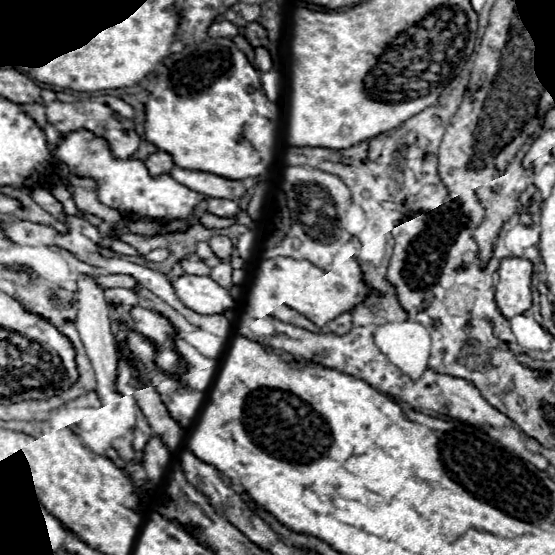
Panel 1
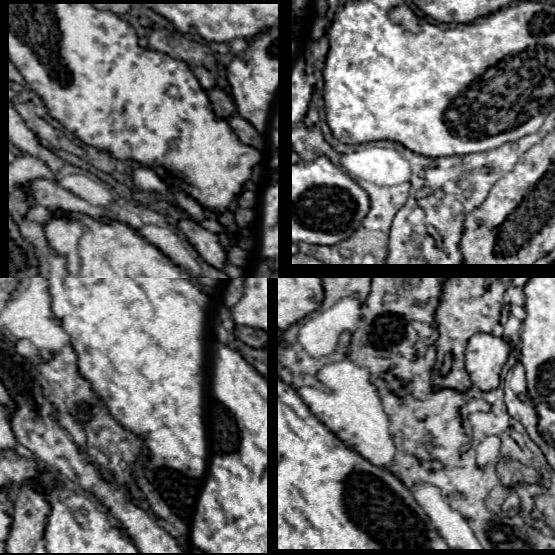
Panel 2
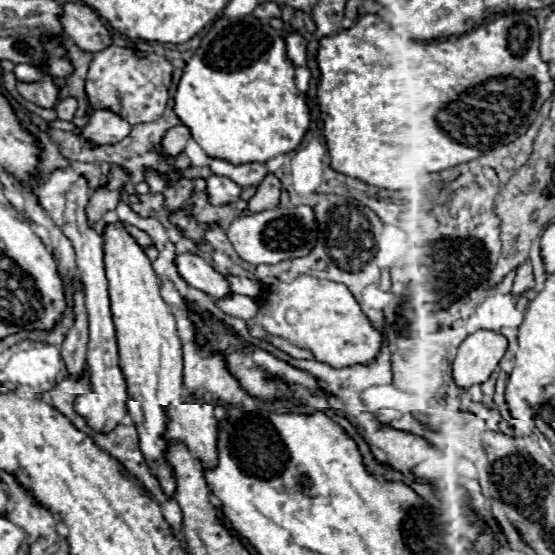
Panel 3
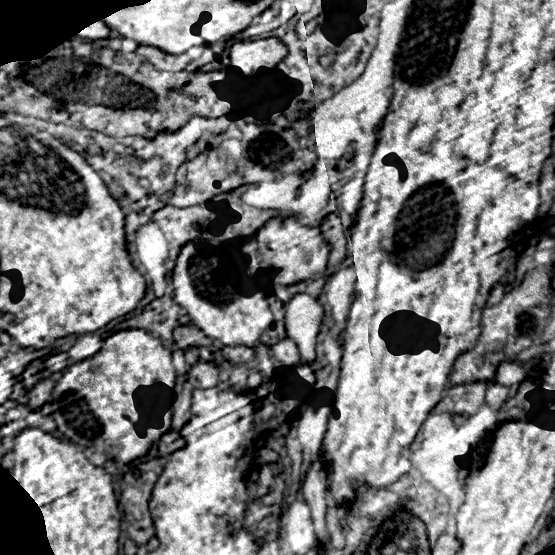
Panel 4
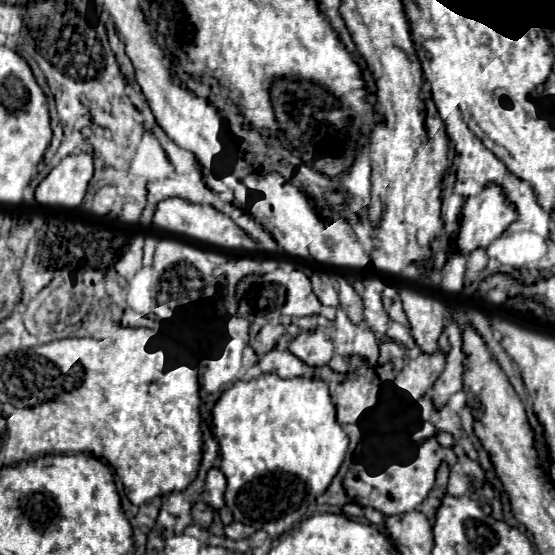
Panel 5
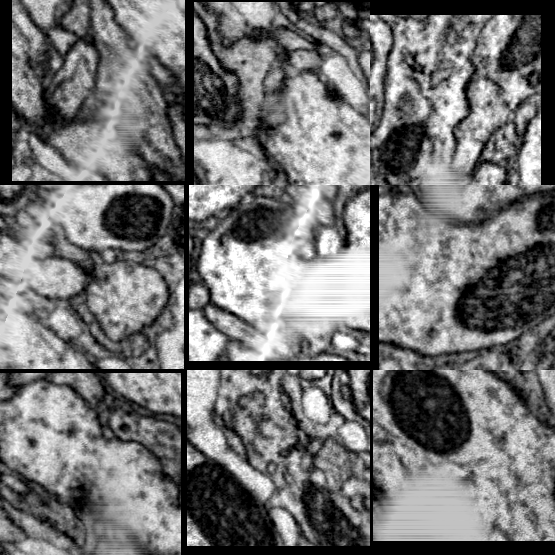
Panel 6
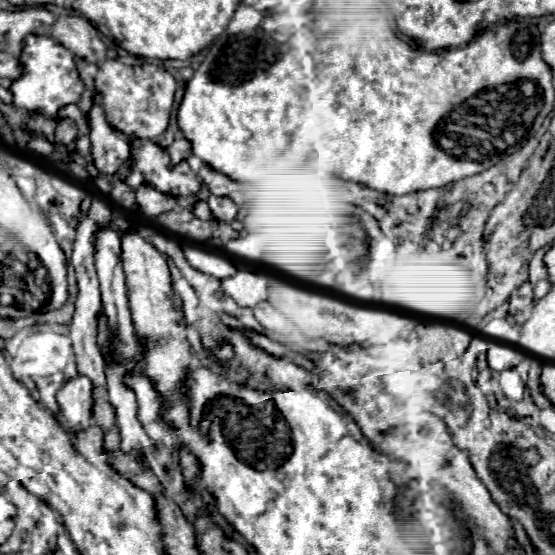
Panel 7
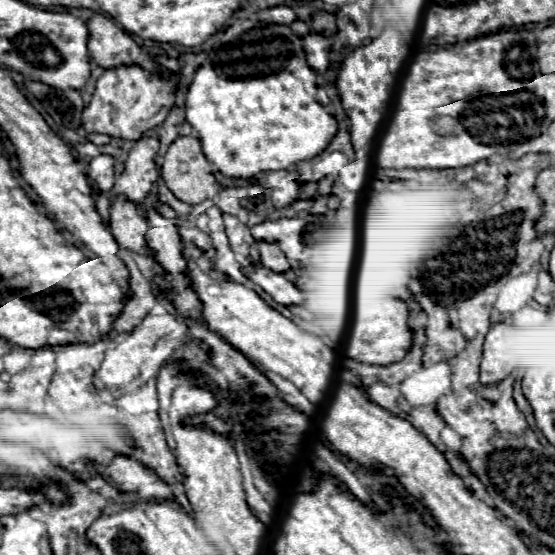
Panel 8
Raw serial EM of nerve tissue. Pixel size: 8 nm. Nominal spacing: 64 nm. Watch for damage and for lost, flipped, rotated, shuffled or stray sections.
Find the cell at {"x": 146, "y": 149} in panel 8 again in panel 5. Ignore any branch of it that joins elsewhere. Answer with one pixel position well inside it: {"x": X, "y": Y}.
{"x": 419, "y": 373}

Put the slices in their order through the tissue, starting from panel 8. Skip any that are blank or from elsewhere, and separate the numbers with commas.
8, 5, 3, 7, 1, 6, 4, 2

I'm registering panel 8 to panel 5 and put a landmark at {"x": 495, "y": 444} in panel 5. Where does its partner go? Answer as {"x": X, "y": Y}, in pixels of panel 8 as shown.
{"x": 39, "y": 136}

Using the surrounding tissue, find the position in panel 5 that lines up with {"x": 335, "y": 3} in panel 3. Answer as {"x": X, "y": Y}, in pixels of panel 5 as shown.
{"x": 165, "y": 524}

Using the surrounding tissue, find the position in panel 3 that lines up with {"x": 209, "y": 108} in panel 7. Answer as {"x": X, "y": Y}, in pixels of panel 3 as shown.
{"x": 208, "y": 91}

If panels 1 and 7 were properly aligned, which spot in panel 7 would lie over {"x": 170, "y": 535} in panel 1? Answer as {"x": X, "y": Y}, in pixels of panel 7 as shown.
{"x": 114, "y": 499}

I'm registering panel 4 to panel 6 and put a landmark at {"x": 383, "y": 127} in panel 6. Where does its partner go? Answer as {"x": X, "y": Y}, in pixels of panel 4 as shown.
{"x": 248, "y": 174}

